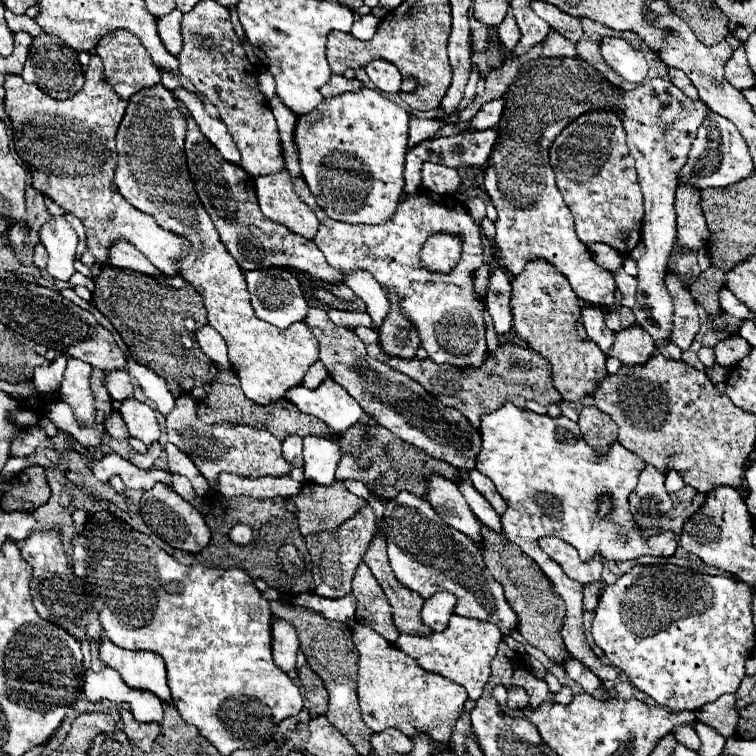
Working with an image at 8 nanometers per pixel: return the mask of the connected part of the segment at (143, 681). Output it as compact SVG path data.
M101 638L99 660L105 666L117 670L127 686L137 690L149 690L161 700L171 700L165 678L165 662L155 652L121 650L109 638Z

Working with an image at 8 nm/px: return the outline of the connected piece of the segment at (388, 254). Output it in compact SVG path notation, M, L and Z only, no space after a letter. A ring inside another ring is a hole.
M277 96L273 102L269 102L269 106L277 120L285 168L293 180L293 190L297 190L297 196L301 196L301 200L305 200L319 218L319 230L313 242L325 254L329 266L341 270L343 274L357 270L371 272L373 278L381 284L381 288L385 288L387 296L395 288L401 312L405 314L407 320L411 320L421 338L421 346L427 350L429 358L433 358L437 364L453 364L457 368L473 368L485 364L487 344L485 344L483 306L475 300L473 280L469 280L475 276L475 270L483 264L483 244L479 228L469 218L465 206L457 206L457 202L453 200L443 200L441 196L433 196L431 192L421 190L417 194L407 194L405 200L399 204L397 212L393 214L393 218L385 224L353 226L331 220L315 204L305 180L301 178L297 148L293 142L297 116L293 116L293 112L289 112L289 108L285 108L281 100L277 100ZM431 232L451 232L463 238L461 262L447 276L431 274L421 266L419 250Z

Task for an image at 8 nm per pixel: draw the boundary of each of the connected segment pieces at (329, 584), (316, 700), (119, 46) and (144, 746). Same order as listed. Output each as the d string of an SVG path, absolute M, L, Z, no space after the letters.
M365 500L365 504L355 512L353 518L345 520L337 530L317 532L305 538L307 550L311 554L313 562L313 580L315 580L315 594L323 598L339 598L347 596L351 592L351 580L357 570L357 564L361 562L361 556L365 554L365 548L369 548L373 536L377 534L375 524L375 512Z
M303 664L299 668L299 680L305 688L305 696L309 700L309 712L311 716L319 716L327 712L327 690L323 680L309 668L309 664Z
M115 30L107 36L103 36L95 50L97 50L99 58L103 60L105 82L109 86L113 86L117 96L121 96L123 100L129 100L135 92L143 90L143 88L149 88L149 86L157 86L161 82L159 68L153 64L149 52L139 42L139 38L135 34L131 34L129 30Z
M121 710L119 714L123 722L123 732L127 734L129 742L135 744L143 752L151 752L151 746L161 732L159 724L157 722L137 722L129 710Z

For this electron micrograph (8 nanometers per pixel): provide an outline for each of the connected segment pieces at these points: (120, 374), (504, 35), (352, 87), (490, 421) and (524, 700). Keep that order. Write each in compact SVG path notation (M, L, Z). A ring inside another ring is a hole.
M117 370L117 372L107 372L107 382L105 382L109 394L113 396L113 400L127 400L133 398L133 382L127 370Z
M509 10L509 14L507 14L507 18L499 24L499 38L501 38L501 42L503 42L509 50L513 50L513 48L517 46L519 28L517 28L517 24L515 24L515 18L513 18L513 12L511 12L511 10Z
M333 76L323 88L321 88L321 94L323 96L337 96L337 94L343 94L343 92L357 92L365 88L365 84L357 78L353 80L347 80L345 76Z
M505 402L495 414L485 414L481 418L481 450L477 454L477 470L481 474L485 474L487 478L493 480L497 492L503 496L507 510L501 516L501 524L503 524L503 534L515 542L527 556L531 556L537 566L543 570L543 574L553 582L557 594L565 600L567 606L567 614L565 614L565 624L561 628L561 636L563 642L569 650L569 654L573 658L577 658L581 664L585 664L587 668L591 668L593 674L597 674L601 680L615 680L617 678L617 670L613 670L611 666L605 666L591 650L591 646L585 640L583 628L581 628L581 600L583 600L583 584L567 578L561 570L561 566L553 560L549 560L549 556L545 556L545 552L541 552L539 548L539 538L543 536L557 536L569 544L573 544L579 550L579 556L593 556L593 554L601 554L609 560L629 560L629 558L639 558L643 554L649 556L673 556L677 542L673 540L673 532L665 532L663 536L651 536L649 540L643 540L639 536L637 526L633 526L633 516L629 512L629 494L631 490L637 486L637 478L641 474L641 468L645 468L645 460L641 460L637 454L629 452L627 448L623 448L621 444L613 444L611 452L607 456L601 456L597 450L589 448L581 436L581 430L575 422L571 422L565 416L559 418L549 418L547 414L539 416L535 412L529 410L521 410L509 402ZM609 492L613 496L613 516L609 516L607 520L595 520L595 498L597 494Z
M517 686L507 688L507 708L525 708L529 704L529 692Z

